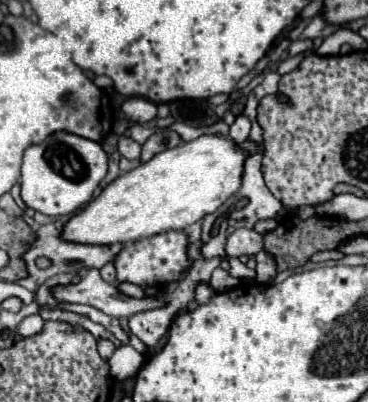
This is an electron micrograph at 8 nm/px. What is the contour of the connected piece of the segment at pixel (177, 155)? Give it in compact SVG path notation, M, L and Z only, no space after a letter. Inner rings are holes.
M200 136L118 176L84 210L62 228L60 238L76 244L128 244L168 230L184 230L206 214L216 212L226 198L238 192L244 160L252 142L234 144L224 136Z

